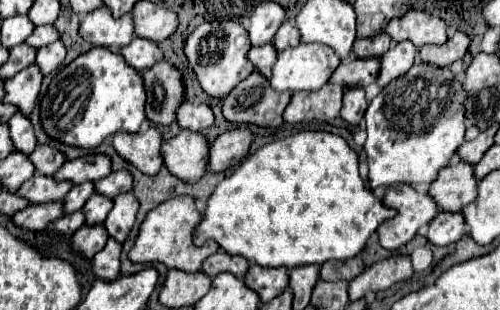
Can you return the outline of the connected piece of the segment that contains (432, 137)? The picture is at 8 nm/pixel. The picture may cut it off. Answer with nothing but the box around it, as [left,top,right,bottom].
[364,49,466,189]

